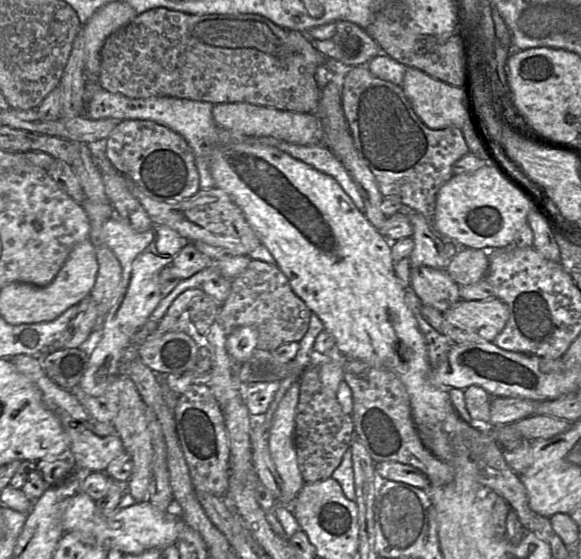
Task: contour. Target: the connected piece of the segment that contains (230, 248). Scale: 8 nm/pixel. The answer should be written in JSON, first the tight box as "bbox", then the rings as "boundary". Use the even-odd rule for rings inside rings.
{"bbox":[128,180,261,256],"boundary":[[[131,180],[128,181],[132,195],[140,202],[148,214],[151,223],[165,225],[175,230],[187,241],[200,241],[216,248],[223,249],[227,255],[248,256],[261,245],[260,239],[247,222],[241,209],[227,193],[219,188],[199,190],[193,196],[175,203],[157,201],[147,196]]]}

